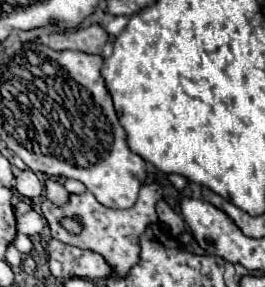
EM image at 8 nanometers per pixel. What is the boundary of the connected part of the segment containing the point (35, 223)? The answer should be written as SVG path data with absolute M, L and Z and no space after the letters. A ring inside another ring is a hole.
M31 210L23 216L17 218L17 230L21 234L27 234L27 236L33 236L33 234L41 234L43 228L45 228L45 218L37 212L37 210Z

